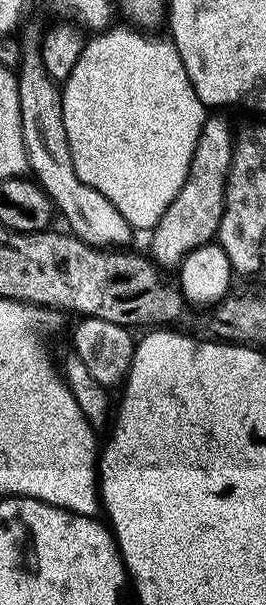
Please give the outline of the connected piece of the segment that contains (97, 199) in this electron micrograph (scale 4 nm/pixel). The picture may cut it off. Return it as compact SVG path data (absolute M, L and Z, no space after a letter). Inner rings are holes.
M39 34L24 37L22 64L16 70L19 91L20 123L23 143L27 151L29 170L33 173L44 192L54 203L54 208L66 220L65 228L94 249L122 249L136 236L133 225L122 214L121 208L96 187L84 183L72 163L72 151L66 134L62 114L63 90L59 82L53 81L44 65Z

